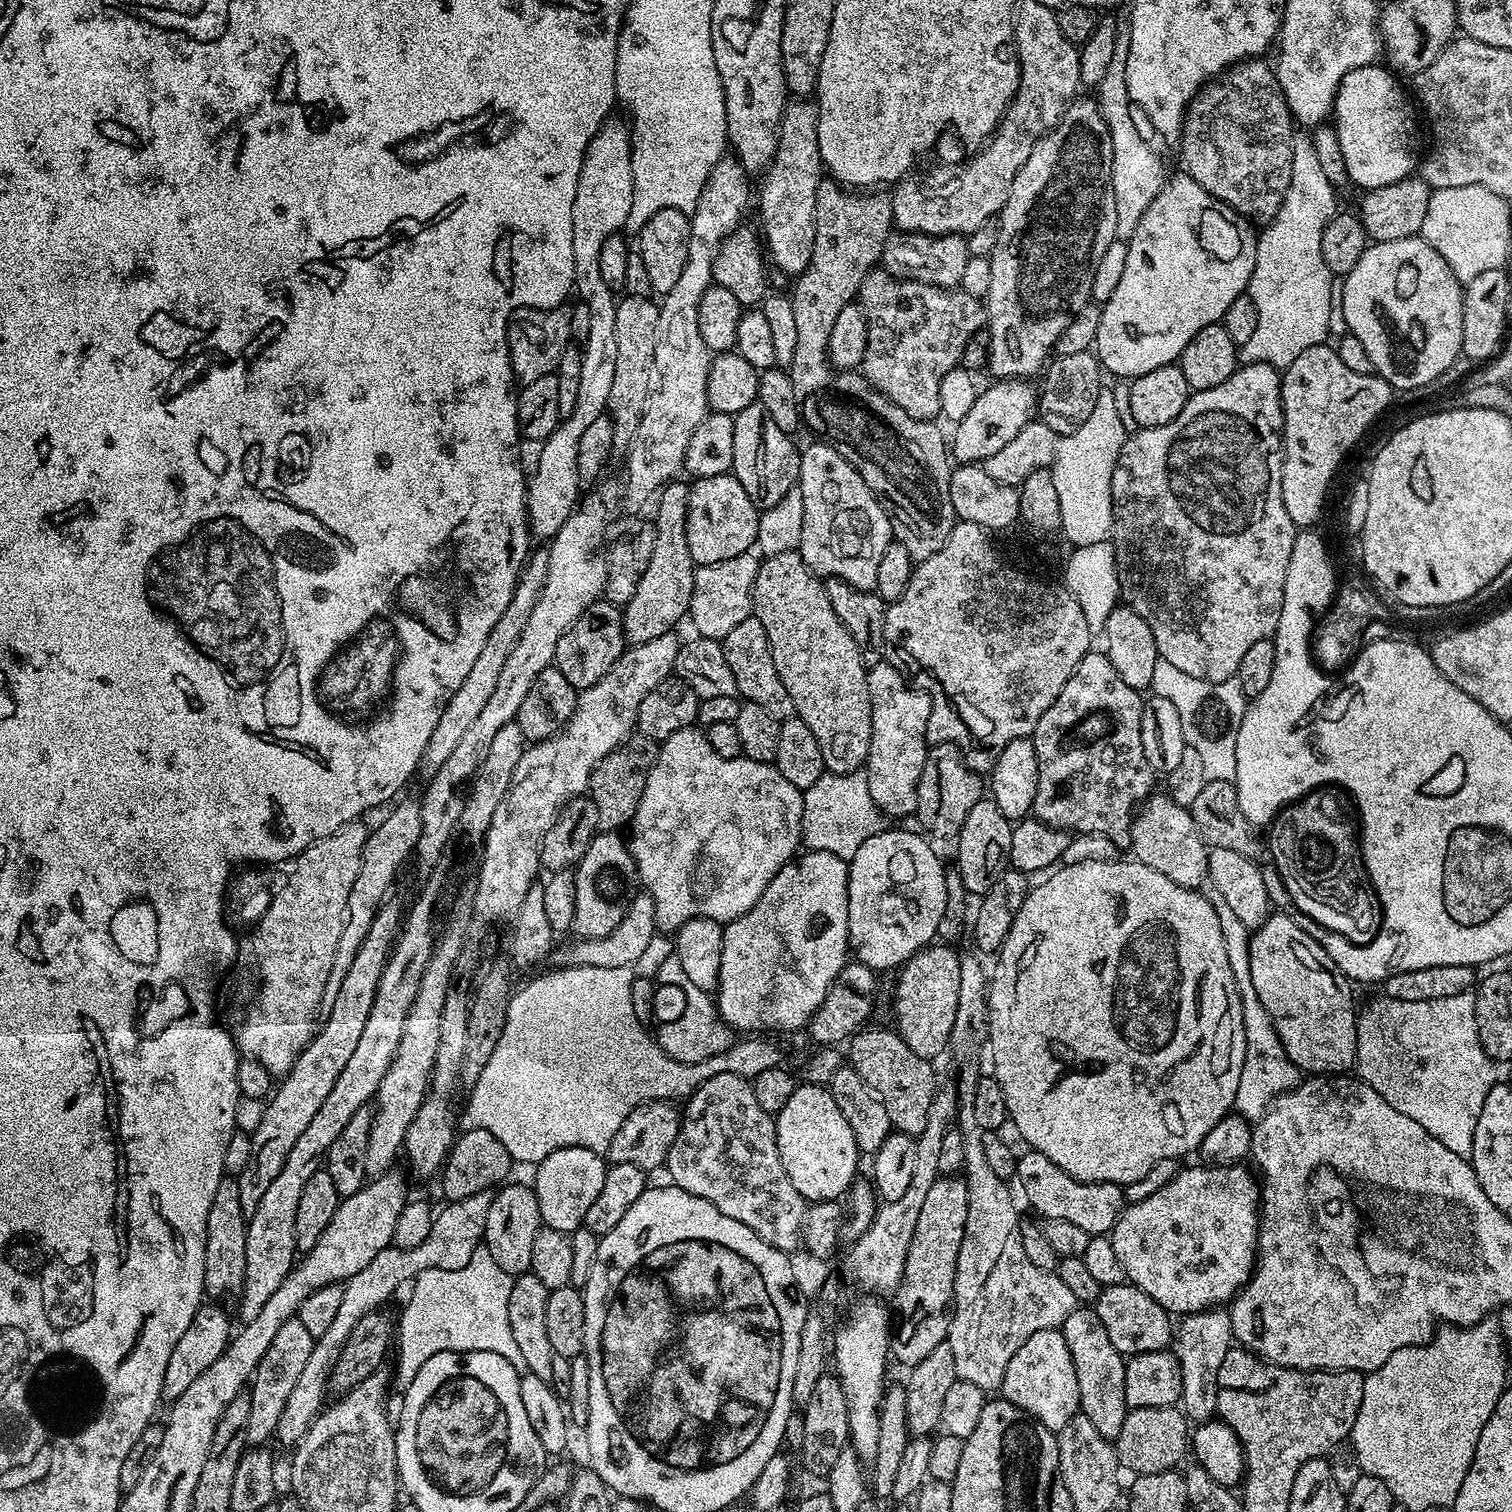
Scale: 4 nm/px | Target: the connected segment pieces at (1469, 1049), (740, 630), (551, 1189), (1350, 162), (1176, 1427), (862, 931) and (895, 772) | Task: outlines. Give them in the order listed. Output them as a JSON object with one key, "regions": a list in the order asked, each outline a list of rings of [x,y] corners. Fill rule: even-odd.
{"regions":[[[[1475,991],[1454,994],[1454,998],[1434,998],[1430,1002],[1398,1002],[1384,996],[1372,1000],[1356,1017],[1356,1062],[1354,1072],[1371,1088],[1383,1092],[1398,1114],[1414,1118],[1426,1134],[1434,1134],[1446,1150],[1471,1157],[1474,1146],[1474,1126],[1482,1114],[1486,1094],[1498,1083],[1497,1065],[1482,1050],[1478,1038],[1478,1022],[1474,1018]]],[[[748,616],[746,622],[734,626],[734,630],[726,634],[722,643],[726,662],[730,662],[730,671],[734,674],[737,693],[747,703],[762,706],[766,714],[779,721],[788,720],[796,715],[794,702],[790,702],[790,694],[786,694],[786,686],[782,686],[782,678],[778,678],[778,670],[774,670],[774,658],[770,654],[770,642],[766,638],[766,630],[756,616]]],[[[582,1146],[554,1150],[554,1154],[542,1158],[534,1168],[541,1225],[569,1234],[584,1227],[584,1219],[590,1206],[594,1206],[594,1198],[602,1194],[602,1182],[606,1182],[608,1170],[609,1165],[601,1153]]],[[[1374,63],[1350,70],[1350,74],[1342,78],[1336,91],[1336,103],[1332,105],[1338,146],[1341,147],[1342,158],[1345,159],[1351,183],[1356,188],[1360,187],[1360,190],[1390,186],[1399,180],[1409,179],[1418,164],[1418,156],[1412,153],[1412,139],[1416,136],[1416,116],[1418,120],[1417,109],[1409,93],[1408,96],[1404,93],[1403,86],[1399,84],[1401,81],[1391,71],[1380,72],[1380,67],[1379,63]]],[[[1176,1406],[1129,1408],[1126,1422],[1122,1422],[1122,1430],[1114,1443],[1121,1469],[1128,1471],[1129,1468],[1136,1476],[1170,1472],[1184,1455],[1189,1455],[1190,1421]]],[[[900,828],[881,830],[858,847],[848,866],[848,946],[859,963],[873,970],[899,969],[915,952],[937,939],[938,922],[944,917],[946,864],[927,844],[929,841],[916,832],[903,832]]],[[[886,662],[868,668],[868,693],[872,707],[870,750],[866,761],[870,796],[885,817],[911,817],[916,810],[922,766],[926,766],[930,747],[926,738],[930,697],[913,688],[894,666]]]]}

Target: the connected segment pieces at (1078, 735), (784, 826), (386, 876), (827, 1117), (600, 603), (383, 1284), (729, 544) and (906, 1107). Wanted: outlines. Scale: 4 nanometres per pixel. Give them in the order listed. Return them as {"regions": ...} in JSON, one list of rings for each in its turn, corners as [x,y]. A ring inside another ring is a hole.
{"regions":[[[[1090,650],[1084,655],[1082,662],[1078,662],[1078,666],[1074,670],[1074,674],[1070,674],[1066,686],[1062,686],[1062,694],[1058,694],[1058,698],[1054,698],[1054,706],[1050,706],[1050,710],[1046,710],[1046,714],[1042,714],[1042,718],[1038,718],[1038,726],[1032,731],[1030,739],[1034,746],[1034,754],[1038,754],[1038,794],[1034,794],[1031,815],[1042,821],[1043,824],[1049,824],[1052,828],[1061,828],[1063,832],[1102,834],[1106,838],[1110,838],[1117,846],[1124,846],[1129,843],[1132,835],[1132,817],[1136,815],[1142,801],[1153,795],[1154,792],[1154,788],[1152,788],[1154,773],[1150,762],[1146,762],[1146,753],[1142,750],[1142,710],[1145,697],[1141,693],[1135,692],[1130,686],[1126,686],[1126,682],[1122,682],[1118,670],[1114,670],[1107,655],[1103,651],[1096,651]]],[[[693,726],[678,730],[678,734],[670,734],[670,738],[659,741],[656,750],[656,761],[646,778],[646,790],[642,790],[642,798],[638,802],[638,810],[634,814],[630,825],[632,831],[632,840],[627,841],[627,846],[632,854],[636,864],[636,874],[639,883],[644,888],[643,891],[651,896],[656,907],[656,926],[661,933],[672,934],[690,918],[710,918],[717,920],[719,924],[727,926],[731,920],[738,919],[758,898],[762,898],[762,890],[778,874],[782,865],[787,864],[789,860],[797,855],[798,849],[802,844],[801,839],[801,820],[803,818],[804,792],[799,788],[790,786],[786,778],[776,769],[775,763],[763,764],[747,760],[744,755],[738,758],[721,758],[714,754],[714,749],[710,747],[707,735],[699,727]]],[[[401,799],[392,807],[392,812],[368,835],[364,853],[362,854],[362,870],[358,870],[358,878],[354,878],[354,887],[350,890],[348,903],[348,917],[342,930],[342,938],[338,942],[338,951],[334,954],[334,966],[330,970],[330,978],[326,982],[324,991],[325,1001],[331,1002],[338,998],[338,986],[342,986],[342,978],[346,978],[346,970],[354,962],[366,932],[370,930],[371,923],[383,907],[385,900],[389,899],[392,883],[400,872],[404,863],[409,863],[410,857],[415,853],[418,838],[421,837],[422,818],[420,803],[417,799]]],[[[797,1083],[794,1094],[790,1094],[786,1106],[775,1113],[774,1119],[778,1158],[782,1158],[786,1178],[794,1182],[794,1190],[798,1190],[798,1194],[802,1194],[806,1202],[839,1201],[857,1179],[856,1167],[860,1164],[862,1153],[854,1142],[854,1130],[850,1130],[850,1122],[846,1122],[842,1110],[838,1110],[838,1102],[834,1102],[831,1092],[818,1084]]],[[[601,598],[580,615],[578,622],[574,622],[574,626],[570,626],[570,630],[566,630],[562,638],[558,638],[554,666],[562,670],[570,686],[583,690],[594,686],[594,682],[601,680],[611,670],[625,647],[623,611]]],[[[491,1191],[470,1194],[470,1198],[453,1200],[445,1203],[444,1209],[437,1211],[432,1218],[430,1234],[422,1246],[414,1250],[402,1250],[395,1246],[383,1248],[358,1274],[354,1274],[343,1285],[342,1303],[338,1309],[338,1315],[334,1317],[334,1322],[326,1330],[326,1334],[315,1337],[316,1345],[314,1350],[310,1350],[310,1359],[306,1361],[306,1367],[302,1369],[302,1374],[298,1378],[298,1383],[294,1386],[294,1391],[290,1398],[286,1398],[286,1410],[282,1410],[282,1418],[278,1418],[275,1439],[281,1440],[284,1444],[295,1446],[303,1440],[317,1416],[325,1407],[326,1399],[329,1395],[328,1379],[332,1373],[333,1366],[338,1362],[340,1347],[350,1338],[354,1326],[366,1314],[377,1311],[384,1303],[399,1290],[416,1279],[422,1270],[427,1268],[441,1268],[442,1270],[462,1270],[466,1262],[474,1254],[474,1250],[481,1247],[486,1230],[486,1214],[490,1214],[490,1202],[493,1193]]],[[[731,474],[696,478],[688,484],[688,509],[686,510],[686,542],[690,546],[692,563],[713,564],[726,562],[738,554],[749,551],[756,543],[760,512],[750,502],[750,494],[742,490],[742,482]]],[[[865,1027],[856,1033],[847,1045],[850,1067],[870,1086],[872,1093],[886,1106],[893,1129],[907,1136],[918,1137],[926,1130],[930,1114],[930,1102],[934,1102],[938,1091],[936,1072],[932,1060],[923,1060],[900,1037],[899,1032],[888,1028]]]]}

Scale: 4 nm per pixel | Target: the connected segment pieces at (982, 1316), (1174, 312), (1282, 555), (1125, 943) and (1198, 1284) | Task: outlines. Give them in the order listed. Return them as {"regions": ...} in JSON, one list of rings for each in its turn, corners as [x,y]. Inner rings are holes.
{"regions":[[[[972,1120],[964,1124],[962,1178],[966,1182],[970,1206],[966,1206],[966,1230],[962,1234],[962,1250],[958,1250],[954,1307],[947,1341],[954,1354],[959,1379],[978,1386],[986,1394],[992,1394],[999,1389],[1002,1378],[1006,1378],[1006,1366],[1010,1366],[1010,1358],[1018,1354],[1022,1342],[1038,1334],[1038,1330],[1060,1328],[1065,1318],[1078,1307],[1078,1301],[1055,1272],[1038,1270],[1038,1266],[1034,1266],[1034,1262],[1030,1262],[1030,1258],[1026,1258],[1026,1253],[1022,1251],[1022,1217],[1016,1213],[1016,1204],[1008,1189],[1009,1181],[998,1178],[986,1162],[985,1151],[982,1150],[983,1134],[984,1131],[978,1124],[972,1124]]],[[[1169,175],[1165,179],[1164,185],[1160,187],[1160,192],[1154,198],[1154,202],[1150,202],[1150,206],[1146,206],[1146,214],[1142,214],[1142,222],[1138,222],[1138,230],[1134,230],[1134,234],[1126,242],[1128,249],[1126,250],[1126,267],[1122,269],[1122,279],[1118,281],[1118,287],[1114,289],[1114,294],[1110,294],[1110,298],[1102,305],[1094,352],[1105,373],[1113,372],[1116,376],[1135,378],[1142,374],[1150,374],[1150,370],[1158,370],[1158,366],[1177,363],[1182,350],[1186,350],[1186,346],[1192,341],[1194,334],[1198,334],[1198,330],[1202,330],[1206,326],[1223,321],[1226,306],[1230,306],[1230,302],[1234,302],[1234,298],[1247,293],[1248,283],[1254,274],[1254,258],[1258,239],[1257,233],[1255,231],[1252,233],[1253,225],[1243,218],[1233,218],[1232,208],[1220,200],[1215,200],[1206,190],[1202,190],[1202,186],[1198,186],[1198,182],[1194,182],[1191,176],[1179,175]]],[[[1245,364],[1237,367],[1234,374],[1230,374],[1230,378],[1226,378],[1226,382],[1222,382],[1222,386],[1214,386],[1210,390],[1202,390],[1201,392],[1192,392],[1188,397],[1186,406],[1182,406],[1182,414],[1178,414],[1178,418],[1174,418],[1174,422],[1166,422],[1166,426],[1154,426],[1153,428],[1141,428],[1133,431],[1125,439],[1122,450],[1118,454],[1118,462],[1114,466],[1114,478],[1112,479],[1112,535],[1110,537],[1110,545],[1116,551],[1116,567],[1114,573],[1120,583],[1119,599],[1123,601],[1127,607],[1133,608],[1138,614],[1142,614],[1142,618],[1146,621],[1146,626],[1150,626],[1150,631],[1154,633],[1154,646],[1158,646],[1158,654],[1160,659],[1172,663],[1177,670],[1183,670],[1185,674],[1191,674],[1194,678],[1202,678],[1202,682],[1226,682],[1233,679],[1238,670],[1238,666],[1242,662],[1243,656],[1250,650],[1250,646],[1254,646],[1254,642],[1262,642],[1263,640],[1272,640],[1276,634],[1278,626],[1278,618],[1282,614],[1282,602],[1284,601],[1284,587],[1286,586],[1286,570],[1290,566],[1290,550],[1294,550],[1294,538],[1298,531],[1296,525],[1290,522],[1290,514],[1286,514],[1286,506],[1282,502],[1282,462],[1284,461],[1284,441],[1282,433],[1284,431],[1284,411],[1282,410],[1282,398],[1280,397],[1280,378],[1281,373],[1275,368],[1271,368],[1268,364]]],[[[1117,858],[1106,862],[1076,862],[1074,864],[1064,864],[1057,867],[1051,874],[1045,875],[1040,885],[1033,887],[1028,893],[1026,902],[1022,902],[1022,910],[1014,918],[1014,926],[1010,926],[1010,934],[1006,942],[1000,948],[995,957],[996,969],[990,972],[990,979],[987,981],[988,1015],[988,1040],[992,1043],[992,1064],[996,1081],[1002,1086],[1002,1094],[1006,1094],[1006,1106],[1008,1107],[1008,1118],[1018,1125],[1018,1130],[1022,1138],[1026,1138],[1029,1149],[1034,1152],[1046,1154],[1054,1166],[1066,1170],[1070,1178],[1081,1180],[1082,1182],[1110,1182],[1121,1186],[1130,1182],[1138,1182],[1157,1162],[1163,1160],[1179,1161],[1180,1156],[1187,1152],[1195,1153],[1200,1147],[1202,1138],[1210,1134],[1213,1126],[1218,1126],[1222,1118],[1233,1111],[1238,1094],[1238,1078],[1242,1078],[1242,1062],[1246,1058],[1246,1030],[1242,1022],[1242,1002],[1238,994],[1238,988],[1234,982],[1234,972],[1230,970],[1230,960],[1226,958],[1226,942],[1222,939],[1222,924],[1218,922],[1218,914],[1214,914],[1214,906],[1208,901],[1207,895],[1203,891],[1194,888],[1183,888],[1178,886],[1178,882],[1170,882],[1166,874],[1158,874],[1150,866],[1138,862],[1134,858]]],[[[1243,1163],[1199,1167],[1181,1167],[1173,1180],[1166,1182],[1166,1186],[1162,1186],[1162,1190],[1154,1190],[1154,1194],[1150,1194],[1150,1198],[1142,1198],[1142,1202],[1128,1204],[1110,1233],[1114,1255],[1118,1257],[1118,1262],[1122,1262],[1122,1270],[1127,1283],[1150,1294],[1150,1298],[1158,1302],[1158,1306],[1162,1306],[1169,1314],[1180,1312],[1181,1317],[1186,1317],[1191,1312],[1205,1312],[1208,1308],[1215,1308],[1231,1301],[1236,1293],[1247,1284],[1256,1267],[1256,1234],[1260,1230],[1260,1185],[1253,1169],[1244,1168]]]]}

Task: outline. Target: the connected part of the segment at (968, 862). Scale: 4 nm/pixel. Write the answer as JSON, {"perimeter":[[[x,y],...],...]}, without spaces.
{"perimeter":[[[982,798],[970,810],[966,822],[962,822],[960,835],[955,837],[956,860],[954,866],[962,874],[966,890],[976,898],[984,896],[998,882],[998,878],[1010,867],[1010,838],[1013,821],[1008,820],[991,798]]]}

